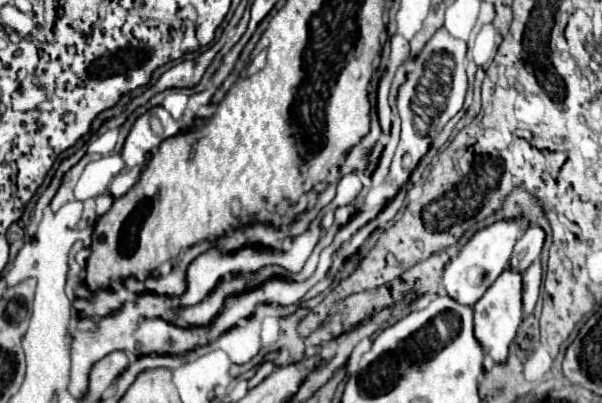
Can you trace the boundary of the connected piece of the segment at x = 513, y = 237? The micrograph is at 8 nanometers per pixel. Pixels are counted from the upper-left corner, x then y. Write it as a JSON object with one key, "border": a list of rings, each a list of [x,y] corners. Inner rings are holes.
{"border":[[[502,219],[476,231],[444,269],[444,285],[448,295],[452,299],[458,299],[458,303],[462,305],[474,305],[486,293],[490,283],[494,283],[494,279],[504,271],[506,263],[510,261],[514,243],[522,237],[524,229],[526,229],[524,219]]]}

